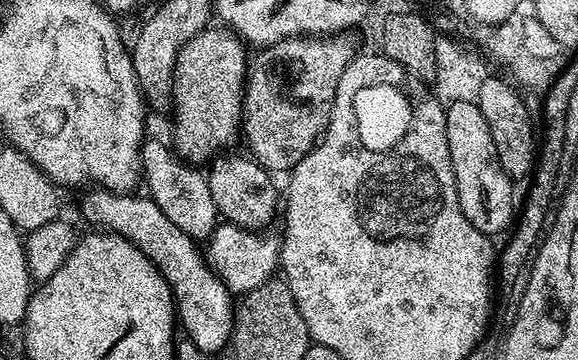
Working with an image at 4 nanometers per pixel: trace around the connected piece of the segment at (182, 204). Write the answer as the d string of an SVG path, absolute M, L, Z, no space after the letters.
M146 140L141 149L141 169L148 196L180 230L197 241L211 237L219 220L213 215L208 178L195 170L198 168L182 161L166 142Z

